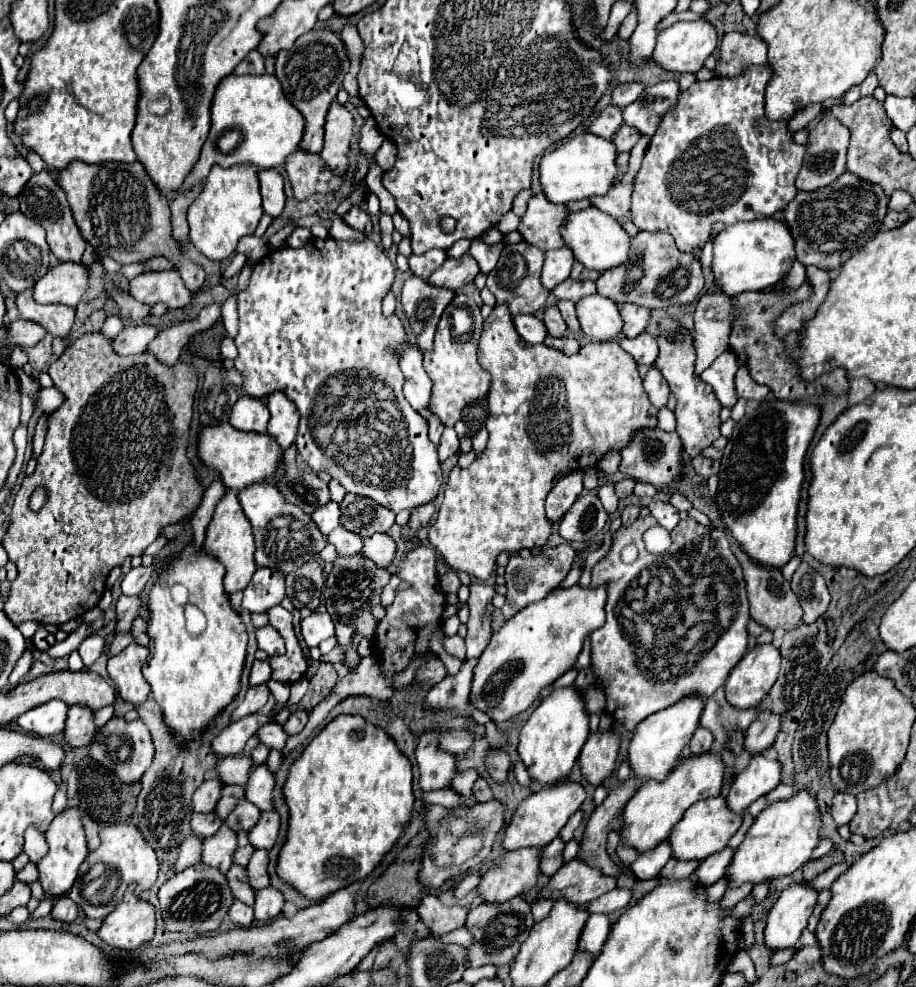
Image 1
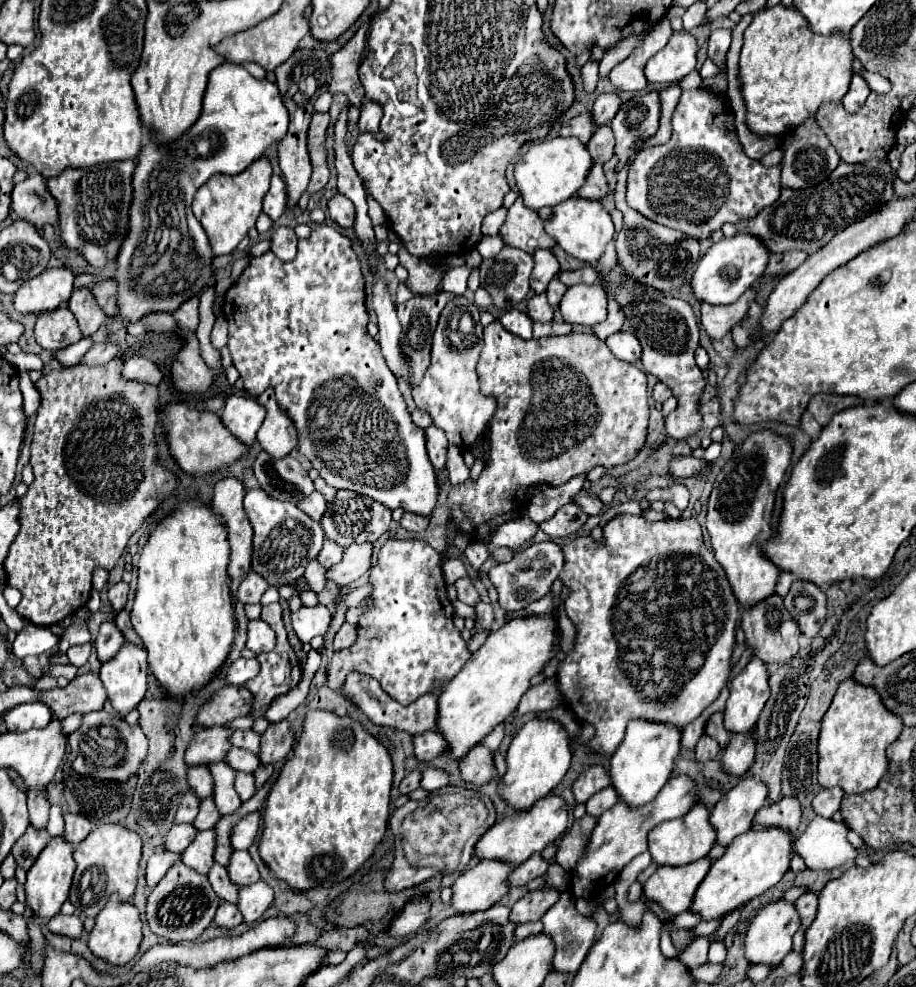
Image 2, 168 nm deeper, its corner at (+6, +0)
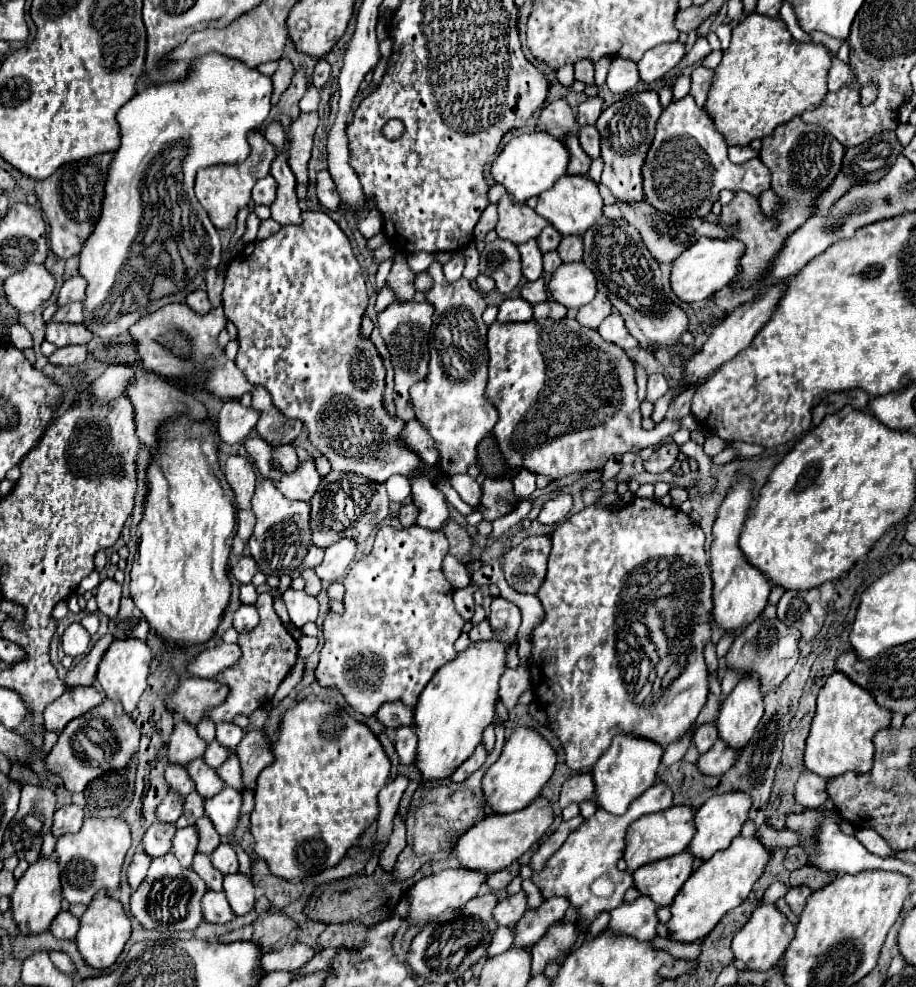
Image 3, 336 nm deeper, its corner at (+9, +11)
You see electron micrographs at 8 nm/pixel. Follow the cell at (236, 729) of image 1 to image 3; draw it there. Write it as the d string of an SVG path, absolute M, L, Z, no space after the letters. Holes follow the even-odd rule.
M177 722L167 744L167 758L171 764L185 766L195 758L201 758L205 746L207 744L197 736L195 726L187 722Z

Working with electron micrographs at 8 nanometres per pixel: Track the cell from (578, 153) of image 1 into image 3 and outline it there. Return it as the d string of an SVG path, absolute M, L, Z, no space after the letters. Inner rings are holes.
M531 132L511 138L503 152L491 164L491 176L497 184L501 184L515 202L525 202L531 196L539 196L543 190L551 188L559 176L567 172L569 152L565 144L553 136L543 132Z

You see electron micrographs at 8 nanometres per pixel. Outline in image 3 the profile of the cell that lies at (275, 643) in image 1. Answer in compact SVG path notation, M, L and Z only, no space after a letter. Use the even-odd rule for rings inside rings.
M241 604L239 610L235 612L235 618L233 618L233 626L237 632L247 632L247 630L255 628L257 622L259 622L257 608L249 606L249 604Z

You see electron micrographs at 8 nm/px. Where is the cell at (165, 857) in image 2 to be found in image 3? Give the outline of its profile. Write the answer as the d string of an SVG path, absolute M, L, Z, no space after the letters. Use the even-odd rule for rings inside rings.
M137 852L127 868L127 882L131 886L131 890L135 890L141 882L143 882L143 876L147 874L147 868L151 864L151 858L145 854L145 852Z

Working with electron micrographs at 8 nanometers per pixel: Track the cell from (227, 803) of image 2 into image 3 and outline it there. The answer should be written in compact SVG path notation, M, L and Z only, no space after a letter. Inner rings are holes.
M203 758L189 762L185 766L185 770L187 770L189 778L193 780L197 792L205 798L211 798L215 792L219 792L219 788L223 788L223 782L217 780L213 768L207 768L207 764L203 764Z

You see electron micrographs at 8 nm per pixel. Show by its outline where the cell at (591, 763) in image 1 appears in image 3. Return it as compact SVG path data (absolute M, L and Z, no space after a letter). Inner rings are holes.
M581 772L581 774L575 774L573 778L569 778L563 788L561 788L561 794L559 794L559 806L565 808L569 804L581 804L585 800L591 800L593 798L593 792L595 792L595 784L593 784L593 778L589 772Z

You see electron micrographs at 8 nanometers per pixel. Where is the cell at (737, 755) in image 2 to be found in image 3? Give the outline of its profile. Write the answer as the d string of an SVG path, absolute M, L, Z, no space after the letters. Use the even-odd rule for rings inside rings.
M717 740L709 752L699 756L697 768L705 776L721 776L731 768L731 764L735 764L735 758L737 752L731 752L731 748L723 744L723 740Z

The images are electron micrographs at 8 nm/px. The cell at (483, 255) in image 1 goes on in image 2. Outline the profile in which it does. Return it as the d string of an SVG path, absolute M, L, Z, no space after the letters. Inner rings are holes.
M460 267L460 269L452 269L450 275L446 275L442 287L438 287L438 291L452 291L454 295L462 295L466 291L466 281L470 277L470 273L474 271L474 267Z

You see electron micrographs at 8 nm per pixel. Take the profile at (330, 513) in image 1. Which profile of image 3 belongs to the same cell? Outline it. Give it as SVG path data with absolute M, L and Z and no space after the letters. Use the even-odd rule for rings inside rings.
M307 458L299 462L299 466L291 472L281 476L281 480L275 480L275 486L289 498L289 500L303 500L309 502L311 496L319 490L321 476L315 468L313 458Z

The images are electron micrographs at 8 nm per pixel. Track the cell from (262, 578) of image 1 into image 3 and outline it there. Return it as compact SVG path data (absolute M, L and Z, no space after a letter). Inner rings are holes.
M249 554L241 556L241 560L237 562L237 566L235 566L231 572L233 572L233 576L235 576L241 584L251 584L253 574L257 572L257 566L255 566L253 556L249 556Z

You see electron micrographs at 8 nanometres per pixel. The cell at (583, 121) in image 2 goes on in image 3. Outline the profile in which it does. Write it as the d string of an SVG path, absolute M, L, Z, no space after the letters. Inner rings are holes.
M555 100L547 104L537 118L537 130L547 132L555 138L563 138L573 128L575 128L575 116L565 100Z

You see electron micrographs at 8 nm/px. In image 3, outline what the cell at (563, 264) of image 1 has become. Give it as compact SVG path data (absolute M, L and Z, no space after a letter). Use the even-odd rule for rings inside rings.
M527 240L525 244L519 244L521 254L521 270L527 280L537 280L543 272L543 254L535 240Z

